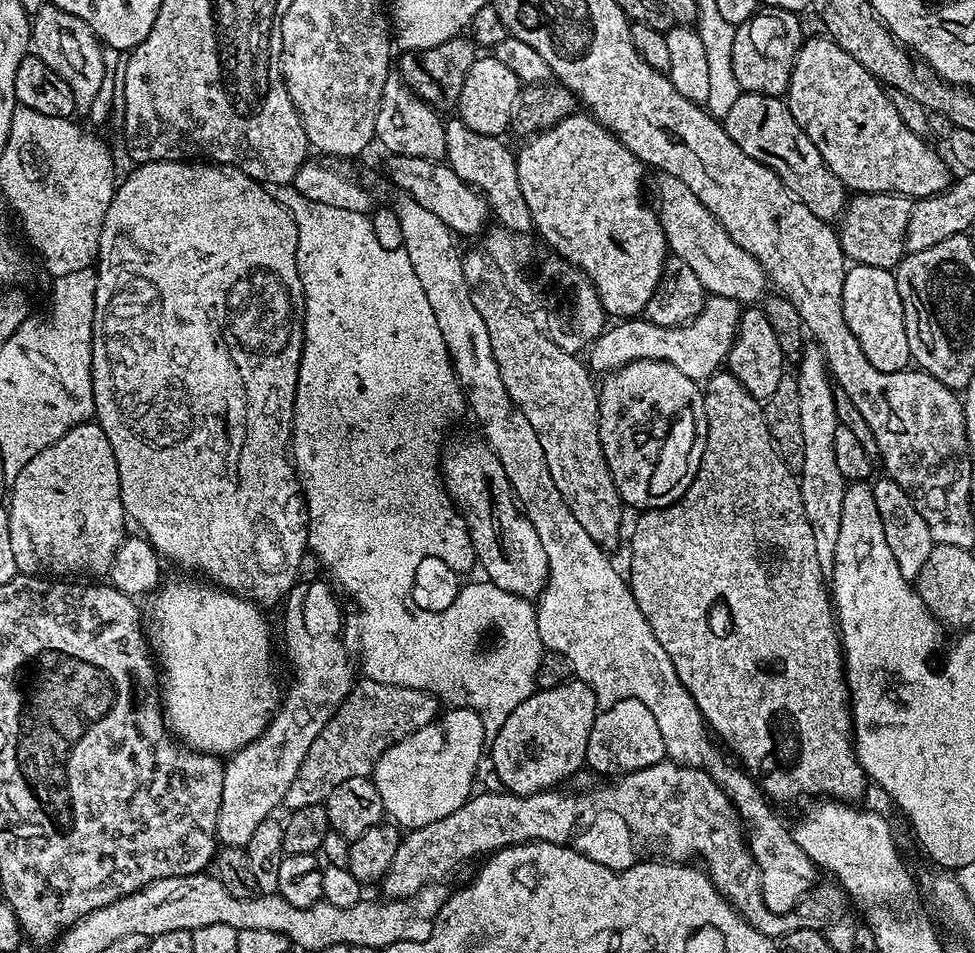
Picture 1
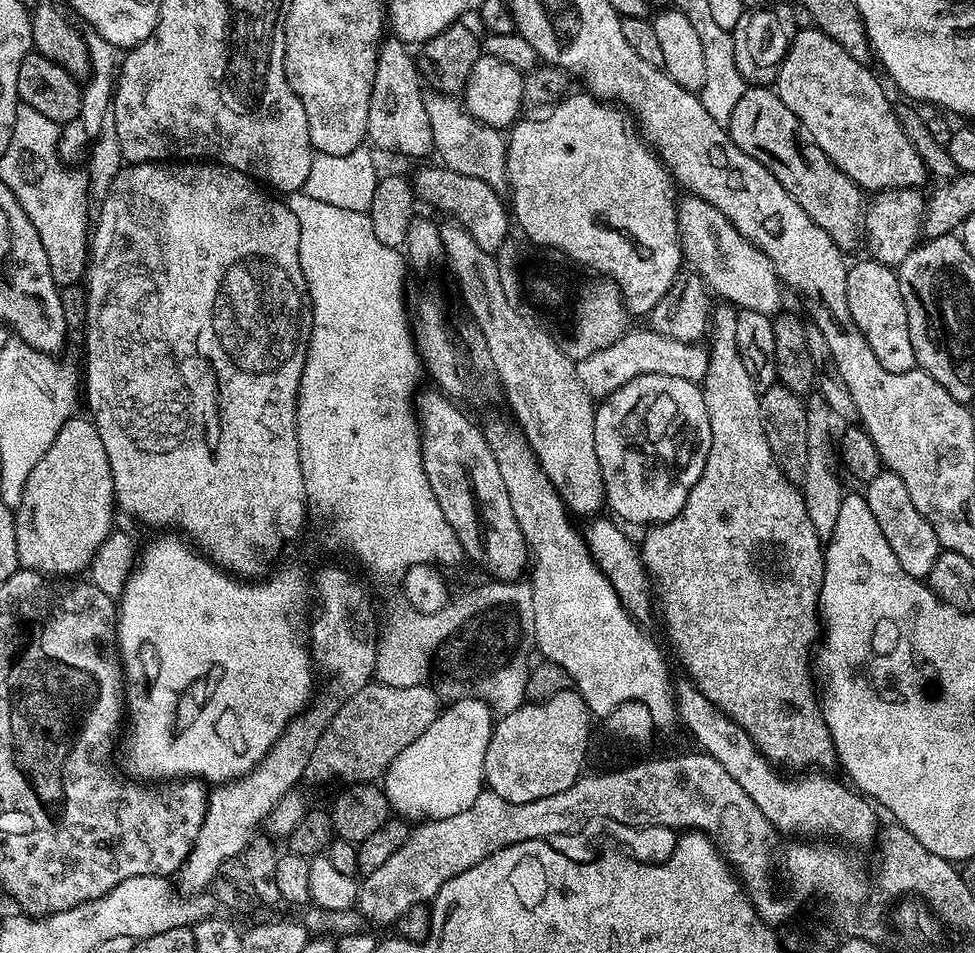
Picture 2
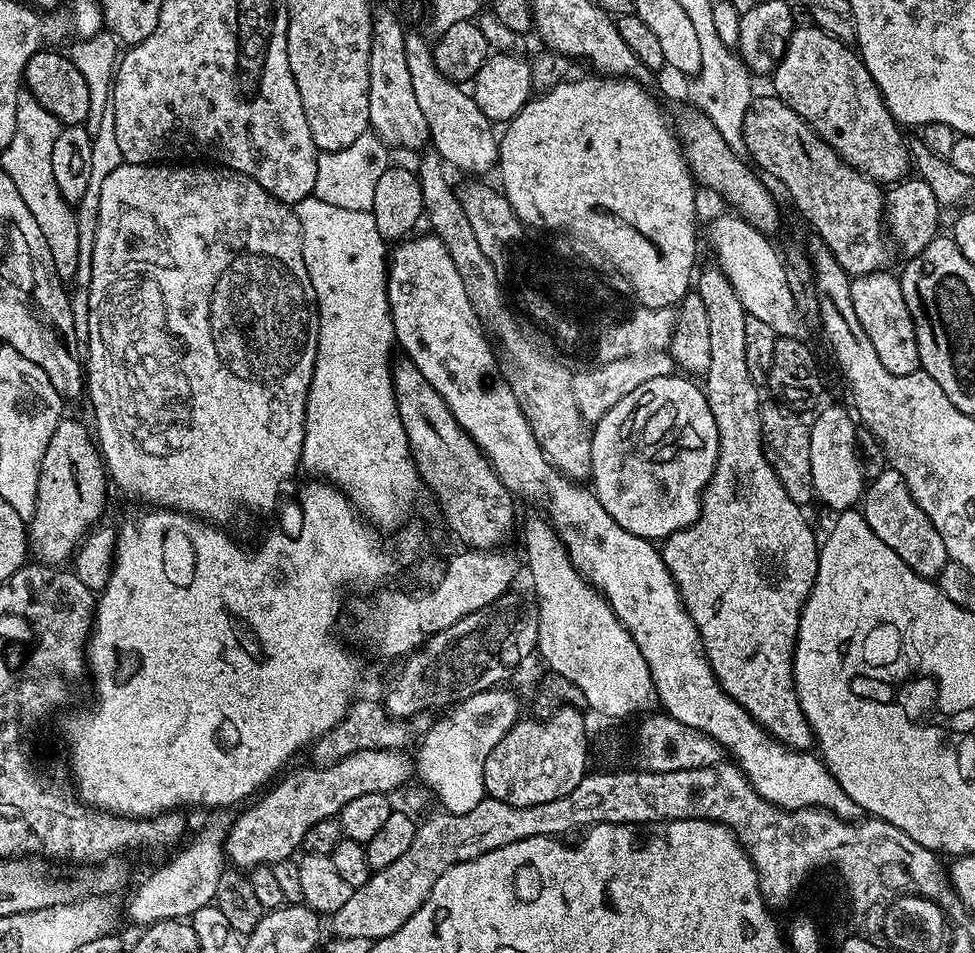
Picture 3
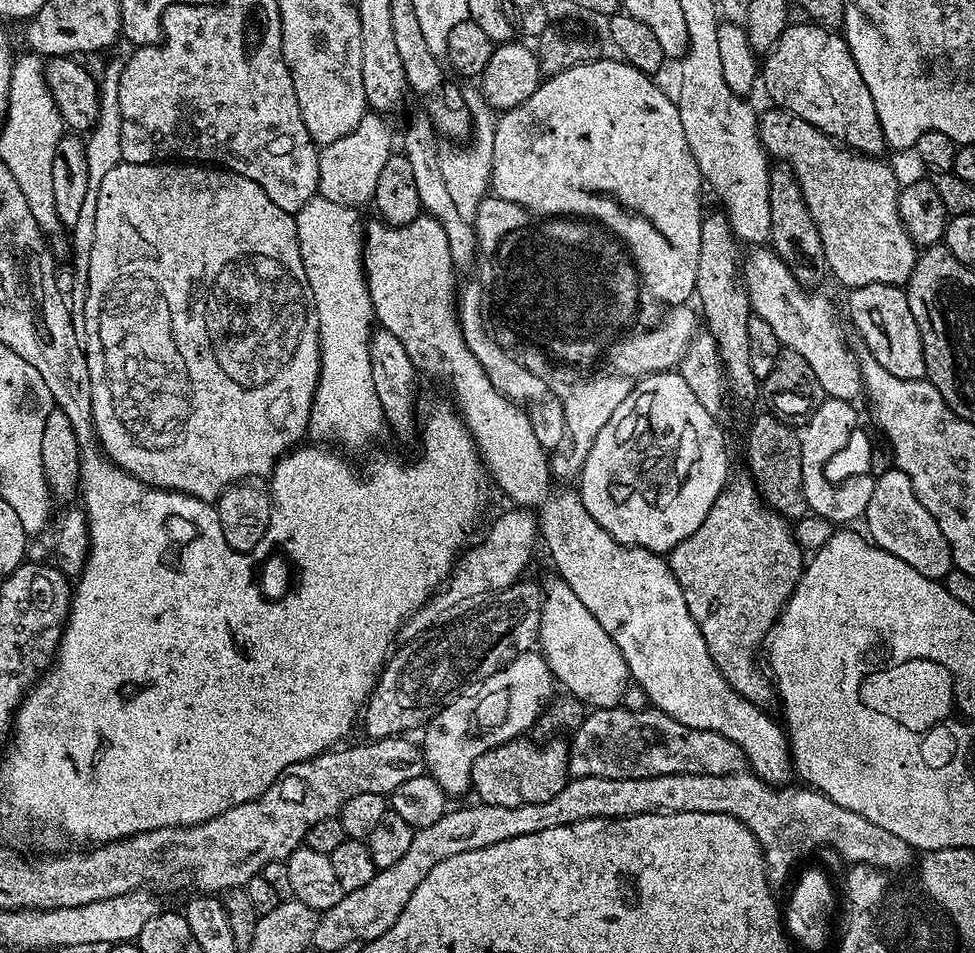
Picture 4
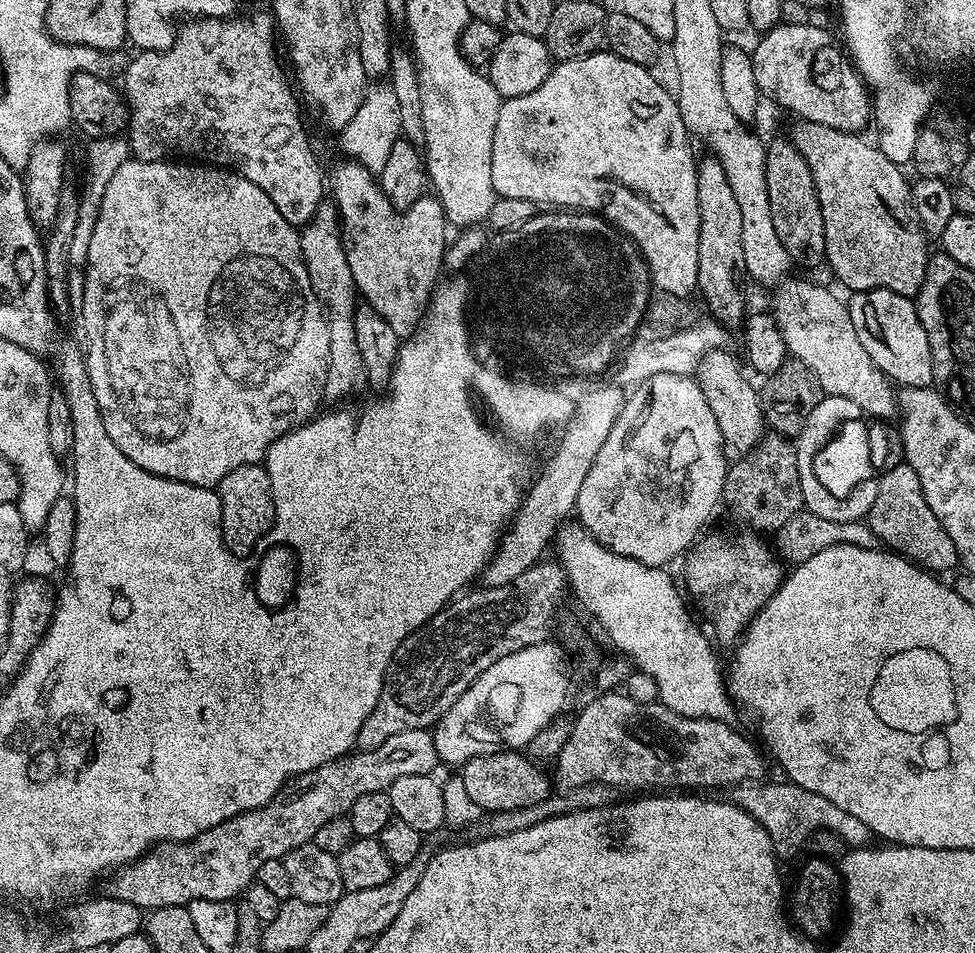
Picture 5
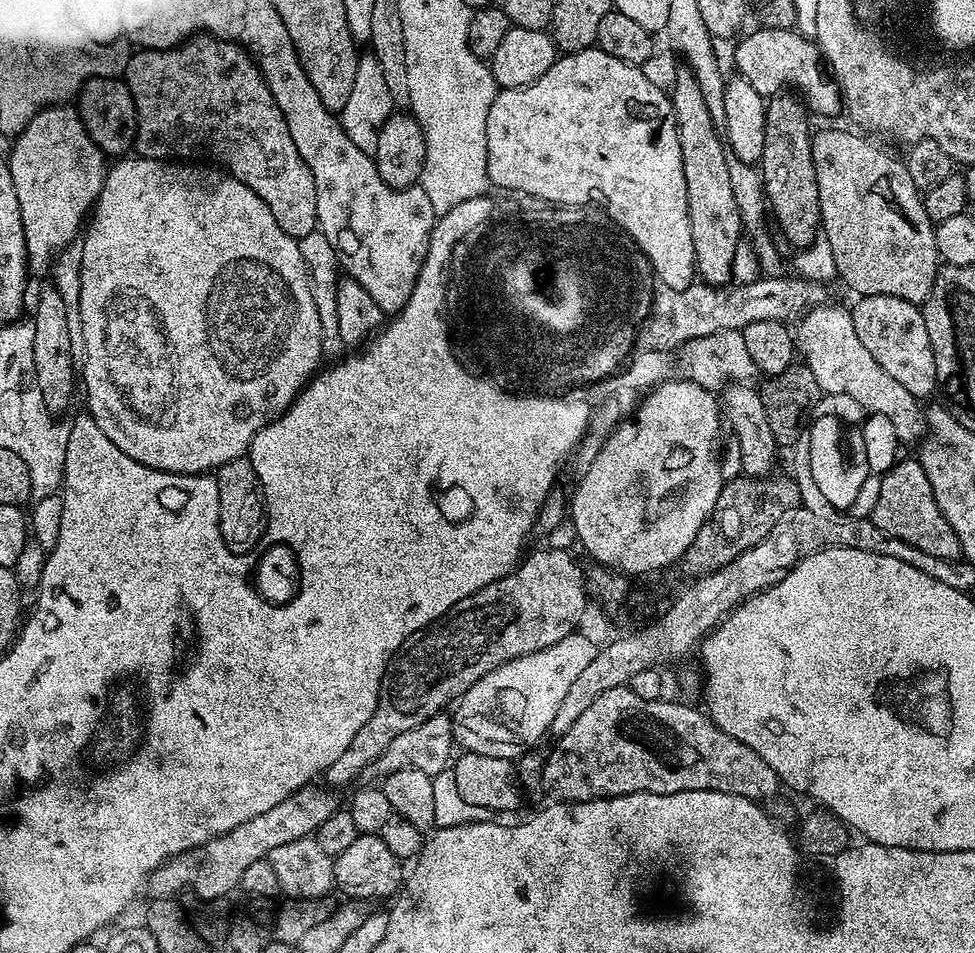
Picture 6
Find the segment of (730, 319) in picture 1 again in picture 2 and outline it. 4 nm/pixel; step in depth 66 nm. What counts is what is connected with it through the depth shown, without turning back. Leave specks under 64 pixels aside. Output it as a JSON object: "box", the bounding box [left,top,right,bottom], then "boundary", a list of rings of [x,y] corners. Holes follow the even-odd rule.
{"box":[575,328,709,402],"boundary":[[[644,328],[629,330],[605,349],[575,361],[578,382],[582,382],[582,386],[588,391],[593,401],[599,402],[607,398],[610,394],[614,394],[614,390],[626,386],[626,382],[642,374],[670,374],[670,378],[686,378],[693,382],[703,381],[709,357],[709,349],[703,343],[678,342],[660,332]]]}

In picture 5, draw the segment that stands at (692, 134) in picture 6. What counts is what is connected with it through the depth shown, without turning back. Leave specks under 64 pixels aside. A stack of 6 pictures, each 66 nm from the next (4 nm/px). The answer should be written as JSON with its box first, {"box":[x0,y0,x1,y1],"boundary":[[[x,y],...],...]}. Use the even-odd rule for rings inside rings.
{"box":[696,154,746,329],"boundary":[[[708,154],[696,165],[698,178],[698,206],[700,225],[698,226],[698,296],[708,303],[707,311],[725,329],[739,329],[746,319],[744,308],[744,282],[746,273],[743,262],[741,235],[741,208],[734,198],[726,172],[716,157]]]}

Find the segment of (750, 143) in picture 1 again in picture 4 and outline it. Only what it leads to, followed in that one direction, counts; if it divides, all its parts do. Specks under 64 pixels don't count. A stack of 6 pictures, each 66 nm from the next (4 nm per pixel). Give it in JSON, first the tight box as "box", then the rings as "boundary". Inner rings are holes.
{"box":[758,106,918,290],"boundary":[[[772,106],[769,109],[769,112],[761,111],[758,116],[760,140],[768,156],[781,165],[787,165],[796,176],[806,206],[809,207],[821,234],[827,271],[832,276],[836,275],[837,282],[845,284],[845,289],[848,290],[871,284],[907,285],[916,265],[918,249],[912,235],[904,229],[900,217],[898,198],[901,185],[896,184],[891,166],[883,164],[883,159],[866,156],[863,152],[854,152],[847,146],[841,146],[810,122],[782,107]]]}

